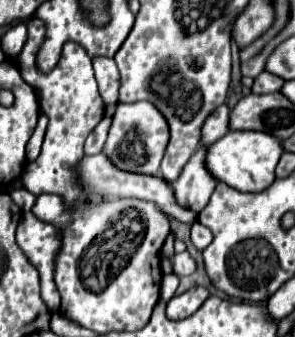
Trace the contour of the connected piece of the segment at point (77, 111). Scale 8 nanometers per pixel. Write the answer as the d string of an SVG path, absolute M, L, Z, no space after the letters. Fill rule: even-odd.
M33 19L29 21L27 25L29 29L29 39L25 43L25 49L21 51L19 55L19 71L21 71L21 77L31 83L33 87L39 87L41 89L41 111L45 115L49 115L49 125L47 125L47 133L45 133L45 141L43 141L43 147L41 147L41 155L33 161L33 163L27 163L25 167L25 173L21 177L23 181L23 187L31 193L55 193L63 199L67 211L75 211L75 209L81 209L81 205L93 205L93 203L101 203L101 201L109 201L109 197L105 195L97 195L89 189L85 189L81 185L81 179L79 179L79 171L77 171L77 165L79 161L85 157L83 153L83 145L85 145L85 137L89 135L89 125L97 125L105 113L105 103L99 95L99 89L97 89L97 81L95 81L95 75L93 75L93 65L91 65L91 57L85 53L85 49L77 43L65 43L63 45L63 53L61 53L61 59L59 63L49 71L49 73L43 73L39 67L37 67L37 51L41 49L43 41L45 41L45 21L39 21L39 19Z

